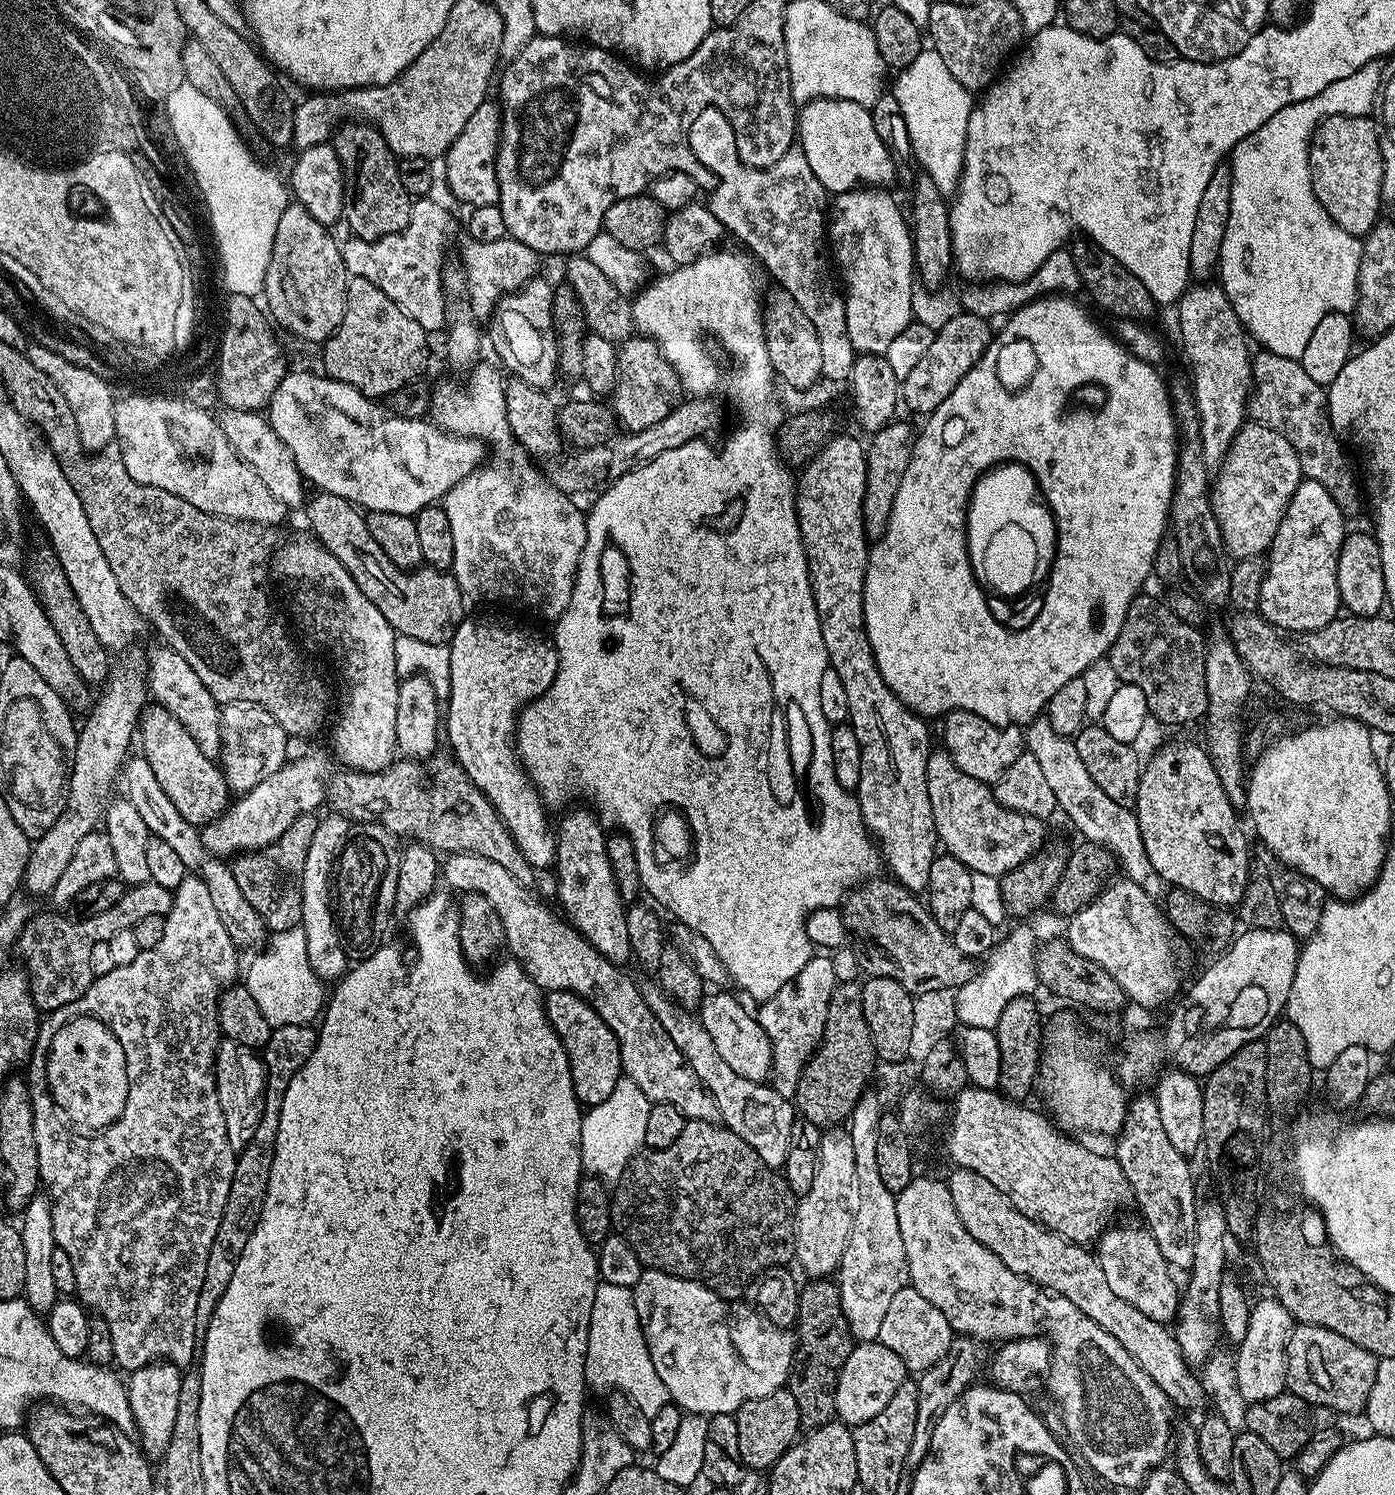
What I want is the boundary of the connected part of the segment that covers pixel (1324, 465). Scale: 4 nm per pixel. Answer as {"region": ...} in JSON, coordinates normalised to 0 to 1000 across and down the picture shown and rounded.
{"region":[[[905,234],[900,236],[897,253],[899,259],[895,269],[895,278],[900,283],[910,285],[910,288],[919,290],[919,293],[922,293],[930,304],[933,316],[937,320],[951,325],[951,328],[953,328],[953,333],[959,336],[964,346],[969,346],[975,340],[972,335],[972,318],[968,312],[963,310],[961,292],[958,292],[952,279],[950,258],[942,256],[932,241]]]}

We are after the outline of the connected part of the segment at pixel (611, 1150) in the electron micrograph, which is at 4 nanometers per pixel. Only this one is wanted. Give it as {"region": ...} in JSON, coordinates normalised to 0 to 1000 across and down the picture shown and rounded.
{"region":[[[445,719],[443,726],[434,734],[434,737],[424,739],[417,746],[417,761],[416,762],[416,780],[421,786],[434,791],[444,789],[452,775],[462,768],[463,751],[466,748],[467,736],[457,729],[457,724]]]}

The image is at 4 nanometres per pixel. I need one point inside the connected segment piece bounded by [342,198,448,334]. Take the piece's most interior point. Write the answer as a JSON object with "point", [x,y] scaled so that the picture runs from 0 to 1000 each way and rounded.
{"point":[292,178]}

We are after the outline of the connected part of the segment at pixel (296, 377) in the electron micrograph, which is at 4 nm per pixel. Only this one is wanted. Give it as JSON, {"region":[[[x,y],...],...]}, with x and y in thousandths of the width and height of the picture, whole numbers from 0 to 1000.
{"region":[[[207,248],[202,253],[202,256],[199,258],[199,261],[195,264],[191,274],[191,279],[192,284],[199,290],[199,293],[205,297],[210,304],[211,309],[222,324],[224,324],[224,327],[236,329],[237,330],[242,330],[242,333],[248,333],[252,337],[259,341],[264,342],[276,342],[277,344],[291,344],[297,346],[298,343],[303,340],[307,340],[310,337],[318,335],[318,331],[326,325],[328,322],[331,322],[331,320],[334,320],[341,316],[342,313],[348,310],[347,302],[348,298],[346,294],[340,294],[334,292],[325,292],[323,289],[319,289],[313,286],[312,283],[303,281],[289,281],[287,278],[283,278],[275,270],[270,269],[269,267],[260,265],[253,257],[248,256],[242,256],[237,254],[235,252],[224,249],[211,249]]]}

